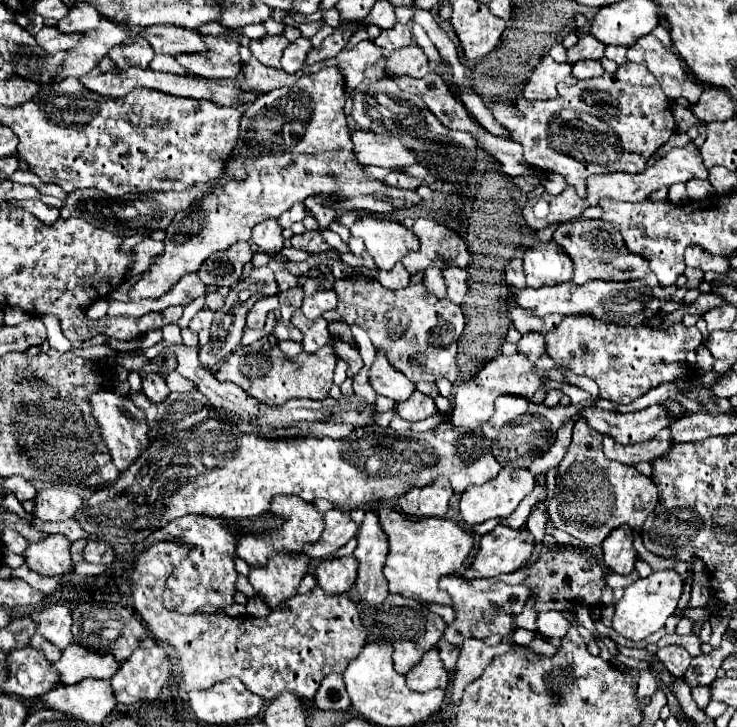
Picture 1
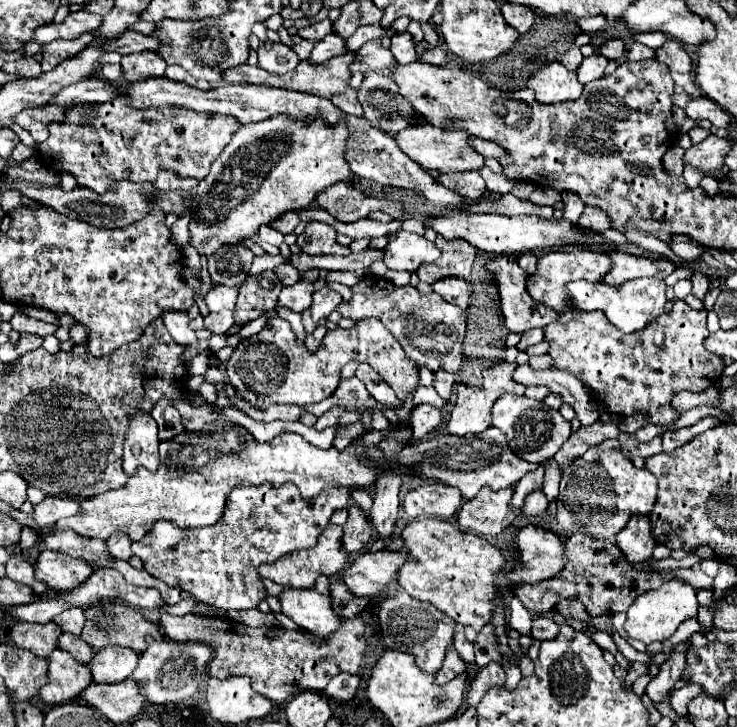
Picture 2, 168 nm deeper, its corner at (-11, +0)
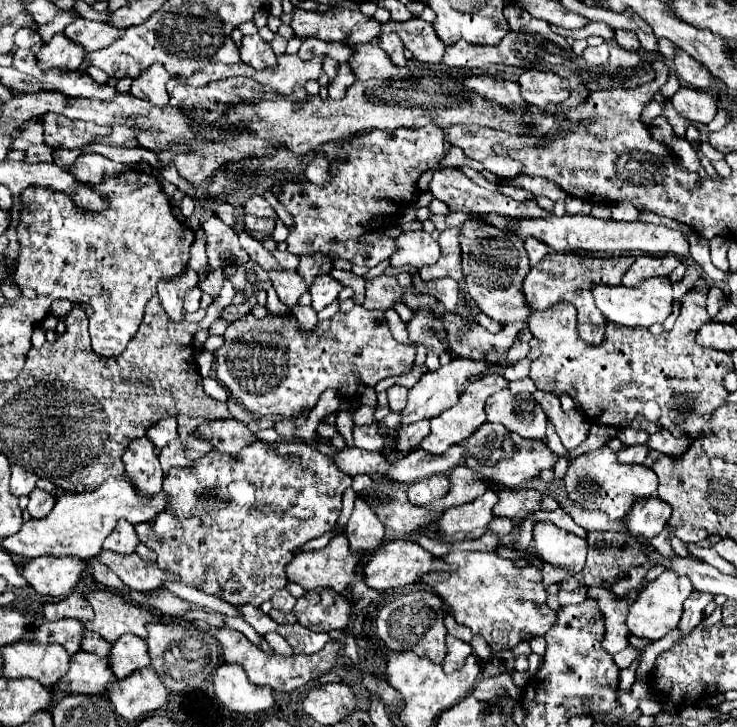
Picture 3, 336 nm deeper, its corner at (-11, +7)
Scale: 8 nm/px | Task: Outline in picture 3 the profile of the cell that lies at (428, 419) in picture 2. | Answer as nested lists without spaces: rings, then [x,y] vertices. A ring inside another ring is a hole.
[[[421,419],[411,425],[401,425],[399,439],[397,439],[397,451],[409,453],[419,447],[419,443],[429,435],[429,419]]]

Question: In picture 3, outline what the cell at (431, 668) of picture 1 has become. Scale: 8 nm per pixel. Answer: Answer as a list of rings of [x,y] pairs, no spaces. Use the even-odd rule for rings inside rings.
[[[447,635],[447,657],[443,661],[443,671],[445,673],[457,671],[469,655],[471,655],[471,645],[455,639],[453,635]]]

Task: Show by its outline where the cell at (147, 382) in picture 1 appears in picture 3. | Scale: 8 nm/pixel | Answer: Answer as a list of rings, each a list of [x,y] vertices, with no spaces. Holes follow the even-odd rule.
[[[165,417],[159,419],[153,427],[147,429],[147,437],[151,437],[151,441],[155,441],[155,451],[159,453],[169,441],[177,439],[177,419],[175,417]]]

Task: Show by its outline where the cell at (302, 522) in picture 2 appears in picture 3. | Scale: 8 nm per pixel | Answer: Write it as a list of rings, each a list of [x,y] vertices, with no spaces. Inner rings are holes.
[[[257,441],[255,445],[243,449],[243,459],[239,457],[239,461],[213,449],[199,459],[195,469],[171,469],[163,481],[163,489],[167,489],[173,497],[171,509],[165,509],[159,517],[135,527],[141,543],[157,553],[157,565],[163,573],[175,575],[185,585],[215,595],[231,605],[251,603],[259,607],[263,601],[269,601],[275,591],[285,587],[287,577],[283,567],[293,559],[293,553],[299,547],[315,537],[321,537],[337,523],[341,513],[341,497],[345,489],[351,487],[351,477],[337,469],[331,457],[313,447],[295,443],[275,443],[275,447],[279,453],[303,453],[307,469],[295,469],[291,461],[275,457],[271,449],[267,449],[265,441]]]

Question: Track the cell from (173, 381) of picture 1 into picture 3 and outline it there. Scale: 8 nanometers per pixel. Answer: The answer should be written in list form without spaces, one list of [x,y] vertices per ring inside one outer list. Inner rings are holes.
[[[211,377],[203,379],[203,387],[205,387],[205,393],[207,393],[209,397],[213,397],[213,399],[219,399],[219,401],[227,401],[227,399],[229,399],[227,389],[225,389],[219,381],[215,381],[215,379],[211,379]]]

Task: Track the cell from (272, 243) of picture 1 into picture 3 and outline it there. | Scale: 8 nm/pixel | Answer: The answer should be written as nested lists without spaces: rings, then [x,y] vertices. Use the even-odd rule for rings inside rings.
[[[245,215],[245,227],[253,233],[263,233],[263,235],[273,235],[275,229],[275,221],[271,219],[259,219],[253,215]]]

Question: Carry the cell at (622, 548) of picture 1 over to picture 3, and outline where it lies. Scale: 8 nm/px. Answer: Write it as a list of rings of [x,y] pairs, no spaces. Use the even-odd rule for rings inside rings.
[[[643,497],[635,501],[631,511],[625,515],[623,523],[635,537],[645,537],[647,541],[665,529],[671,517],[671,507],[659,497]]]

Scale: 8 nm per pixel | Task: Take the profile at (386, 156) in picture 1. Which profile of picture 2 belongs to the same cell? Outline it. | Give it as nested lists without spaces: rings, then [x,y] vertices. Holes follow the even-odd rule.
[[[431,124],[419,128],[405,128],[397,134],[399,148],[425,170],[441,170],[441,172],[465,172],[465,170],[481,170],[483,156],[469,144],[469,134],[461,128],[437,128]]]

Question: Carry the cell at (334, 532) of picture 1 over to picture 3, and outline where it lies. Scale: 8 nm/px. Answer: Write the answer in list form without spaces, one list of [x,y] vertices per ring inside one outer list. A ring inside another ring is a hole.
[[[357,497],[345,533],[349,537],[351,553],[359,553],[367,549],[377,549],[383,543],[385,527],[381,527],[381,521],[375,515],[373,507],[363,497]]]

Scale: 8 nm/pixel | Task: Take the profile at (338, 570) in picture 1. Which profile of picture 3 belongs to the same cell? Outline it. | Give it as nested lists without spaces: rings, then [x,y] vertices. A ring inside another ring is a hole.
[[[399,539],[399,541],[383,543],[377,551],[373,551],[369,555],[369,561],[363,567],[363,581],[371,589],[387,591],[387,589],[399,589],[399,587],[407,587],[415,581],[421,581],[421,577],[431,571],[445,571],[447,573],[447,565],[443,565],[443,561],[439,557],[433,557],[429,551],[425,551],[415,541],[401,541]]]

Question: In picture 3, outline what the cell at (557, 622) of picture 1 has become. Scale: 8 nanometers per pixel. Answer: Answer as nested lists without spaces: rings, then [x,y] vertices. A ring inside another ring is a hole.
[[[451,551],[441,557],[447,563],[455,563],[457,571],[451,575],[429,573],[419,581],[439,595],[449,615],[473,633],[485,637],[495,649],[511,649],[519,643],[519,637],[529,641],[531,637],[543,637],[555,621],[555,611],[545,603],[545,589],[541,585],[541,571],[537,567],[517,567],[513,559],[505,559],[499,553],[481,551]],[[519,587],[525,587],[523,591]],[[543,593],[543,597],[539,595]],[[543,599],[543,601],[539,601]]]

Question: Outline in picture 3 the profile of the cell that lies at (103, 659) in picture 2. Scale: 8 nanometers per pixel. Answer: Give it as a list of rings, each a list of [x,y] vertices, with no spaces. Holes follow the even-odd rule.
[[[123,635],[113,643],[107,655],[107,663],[117,679],[125,679],[133,671],[149,665],[147,643],[137,635]]]

